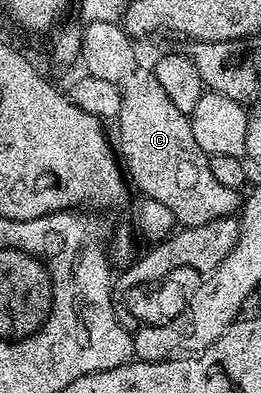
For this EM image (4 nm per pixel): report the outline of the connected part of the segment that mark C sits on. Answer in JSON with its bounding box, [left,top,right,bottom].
[79,22,242,228]

